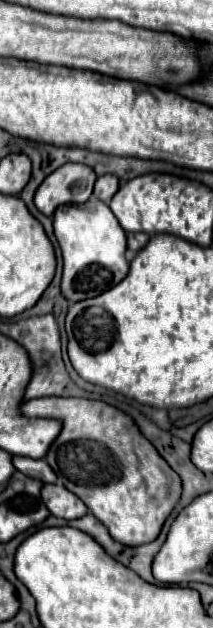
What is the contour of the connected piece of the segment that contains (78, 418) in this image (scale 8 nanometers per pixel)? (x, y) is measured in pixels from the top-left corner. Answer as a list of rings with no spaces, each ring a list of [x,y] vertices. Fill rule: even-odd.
[[[36,398],[22,404],[26,416],[56,418],[64,428],[46,454],[58,482],[72,490],[124,546],[158,538],[166,518],[182,496],[182,480],[122,410],[88,398]]]

